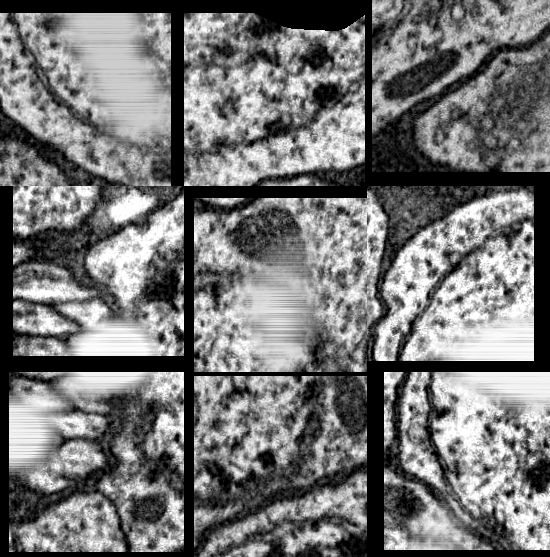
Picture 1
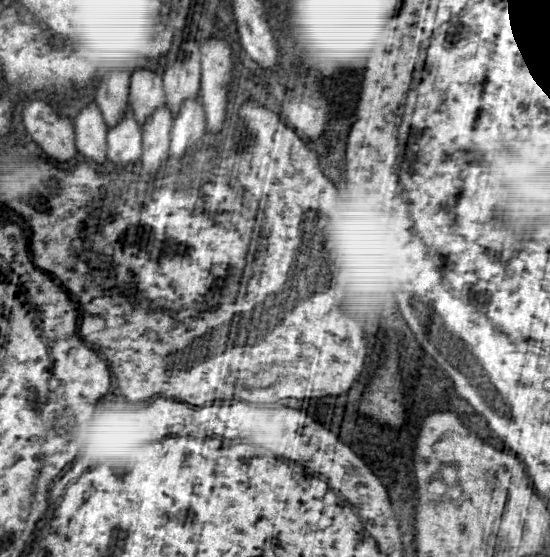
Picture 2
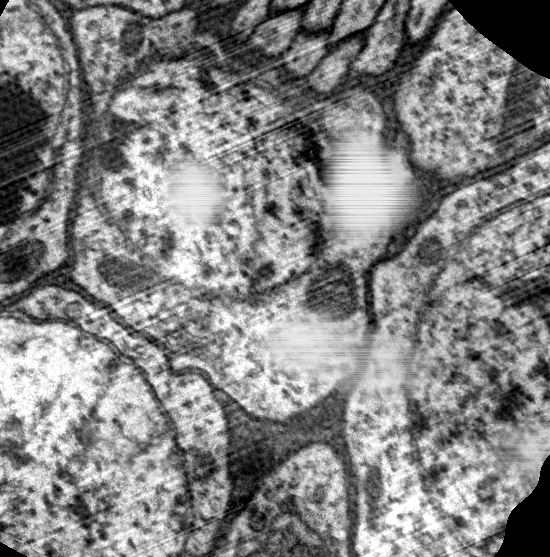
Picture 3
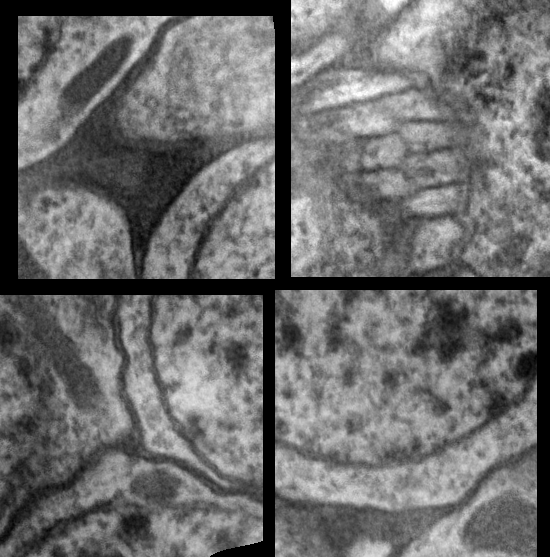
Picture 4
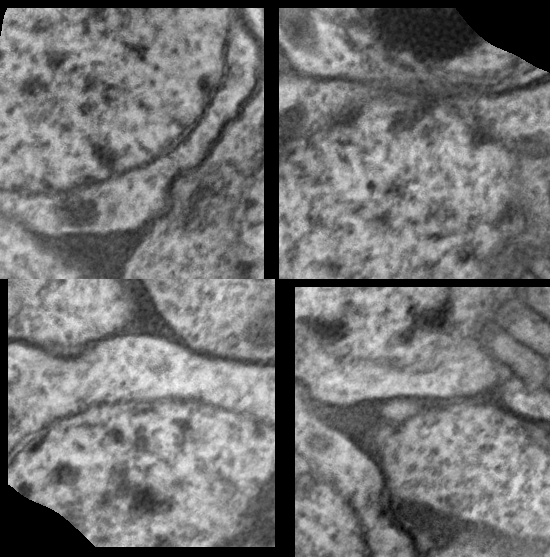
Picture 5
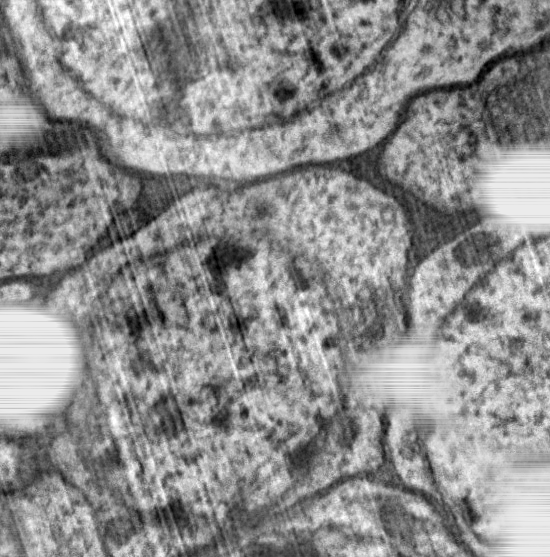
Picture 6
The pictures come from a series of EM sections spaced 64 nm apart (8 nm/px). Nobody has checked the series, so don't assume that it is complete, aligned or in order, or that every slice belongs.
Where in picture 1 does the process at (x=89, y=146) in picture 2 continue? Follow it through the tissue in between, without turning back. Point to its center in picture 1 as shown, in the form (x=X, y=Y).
(x=85, y=426)

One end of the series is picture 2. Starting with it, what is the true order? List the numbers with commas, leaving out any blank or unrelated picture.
2, 4, 1, 3, 5, 6

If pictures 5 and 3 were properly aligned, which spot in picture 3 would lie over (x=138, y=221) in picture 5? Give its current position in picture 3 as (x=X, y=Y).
(x=213, y=405)

